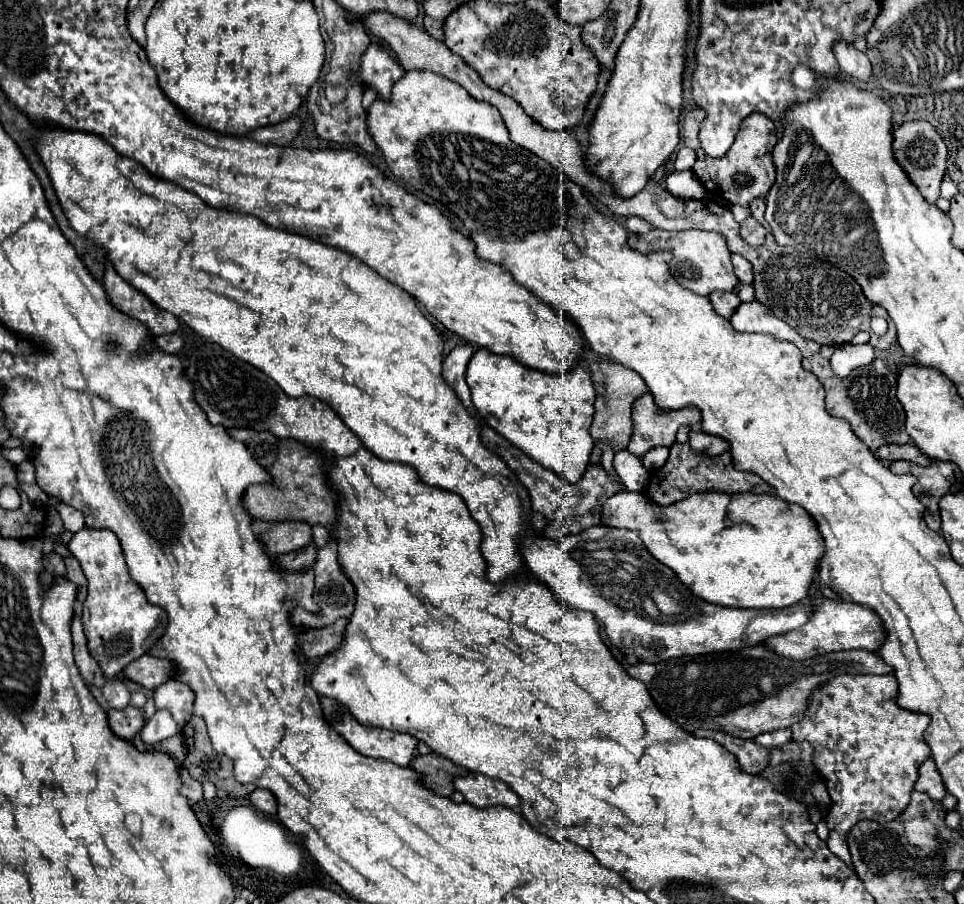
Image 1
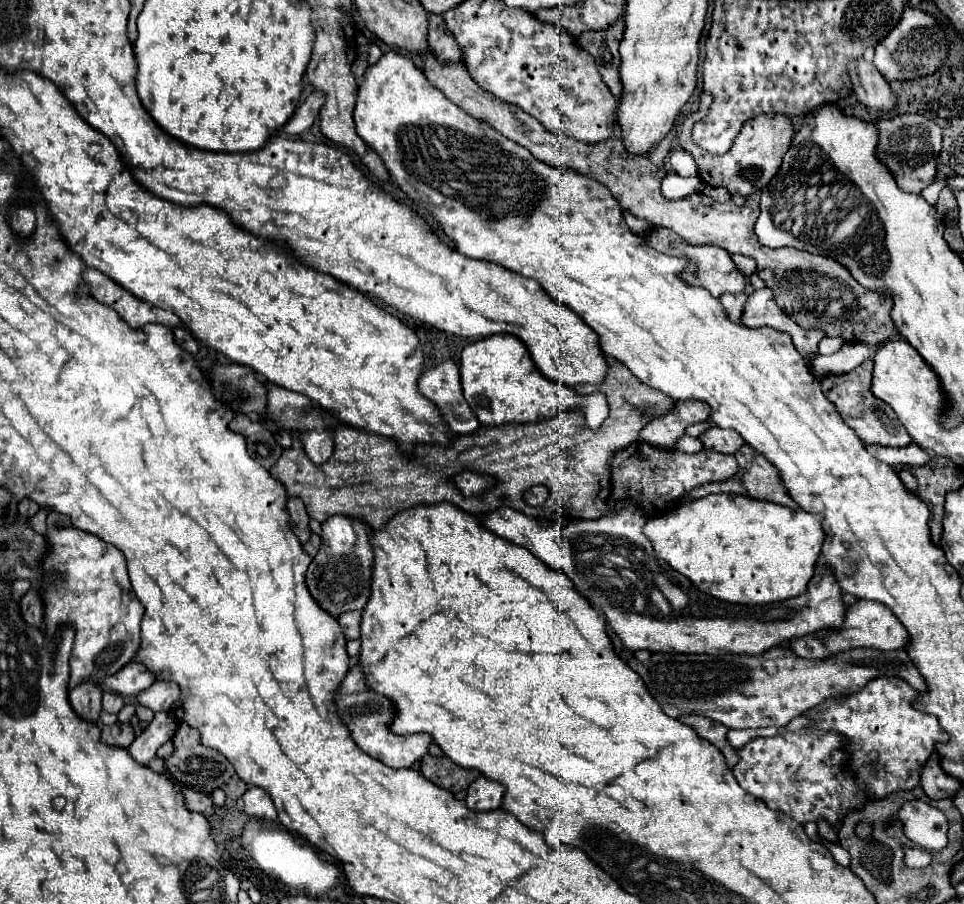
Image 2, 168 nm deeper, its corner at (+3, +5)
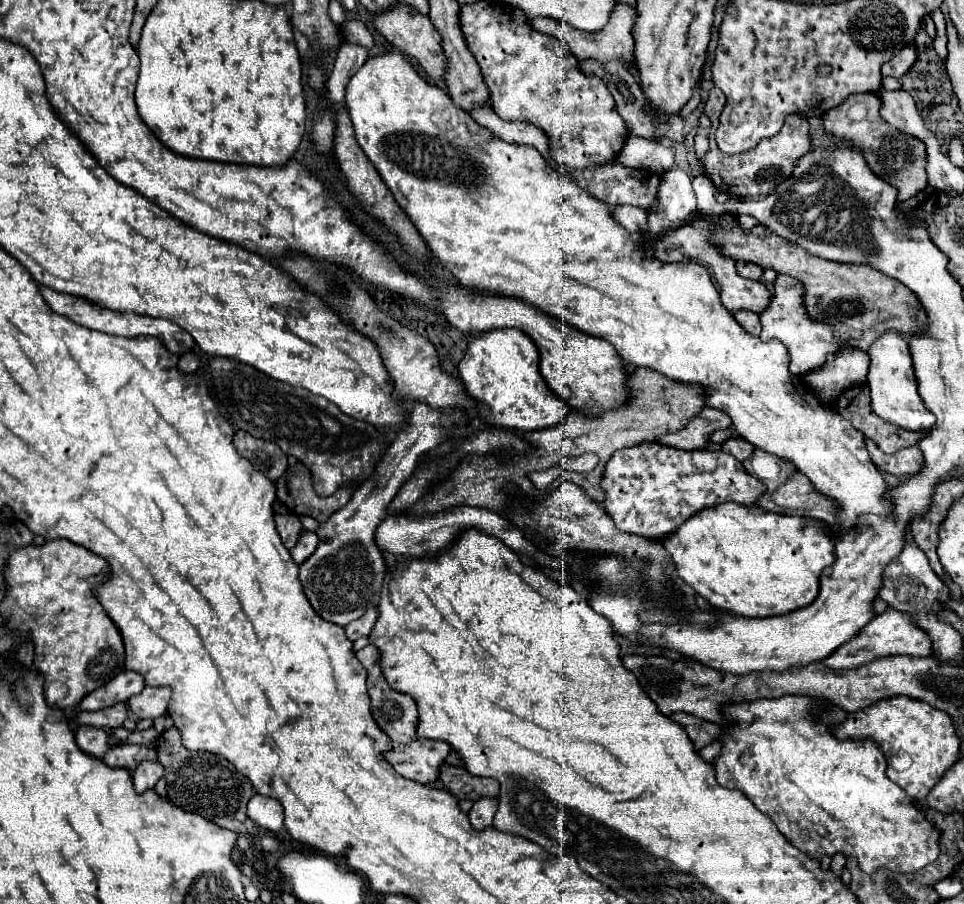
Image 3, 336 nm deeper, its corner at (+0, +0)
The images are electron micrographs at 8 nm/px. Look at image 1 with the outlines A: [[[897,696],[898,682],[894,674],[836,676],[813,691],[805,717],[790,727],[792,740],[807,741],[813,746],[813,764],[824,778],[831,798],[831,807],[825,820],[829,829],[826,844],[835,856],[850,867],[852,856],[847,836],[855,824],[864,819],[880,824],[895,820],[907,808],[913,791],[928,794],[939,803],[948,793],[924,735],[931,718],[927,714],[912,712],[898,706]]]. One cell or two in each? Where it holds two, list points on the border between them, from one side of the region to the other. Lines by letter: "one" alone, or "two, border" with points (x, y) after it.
A: two, border (931, 757), (929, 756), (918, 768), (918, 777), (913, 786), (914, 790)

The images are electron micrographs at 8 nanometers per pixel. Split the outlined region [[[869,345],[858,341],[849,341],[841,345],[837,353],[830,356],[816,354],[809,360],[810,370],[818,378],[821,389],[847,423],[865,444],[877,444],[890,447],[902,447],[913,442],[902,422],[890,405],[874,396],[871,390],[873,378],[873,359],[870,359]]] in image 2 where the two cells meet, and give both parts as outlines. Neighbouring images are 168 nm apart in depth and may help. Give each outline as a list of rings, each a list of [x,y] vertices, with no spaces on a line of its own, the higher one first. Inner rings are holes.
[[[849,341],[841,345],[841,349],[833,355],[816,354],[809,360],[810,370],[818,379],[823,376],[849,373],[870,358],[868,346],[858,341]]]
[[[873,359],[864,361],[859,367],[842,375],[830,375],[819,378],[821,389],[840,414],[840,418],[847,423],[865,444],[877,444],[890,447],[902,447],[913,442],[906,432],[902,422],[890,405],[874,396],[871,390],[873,378]]]

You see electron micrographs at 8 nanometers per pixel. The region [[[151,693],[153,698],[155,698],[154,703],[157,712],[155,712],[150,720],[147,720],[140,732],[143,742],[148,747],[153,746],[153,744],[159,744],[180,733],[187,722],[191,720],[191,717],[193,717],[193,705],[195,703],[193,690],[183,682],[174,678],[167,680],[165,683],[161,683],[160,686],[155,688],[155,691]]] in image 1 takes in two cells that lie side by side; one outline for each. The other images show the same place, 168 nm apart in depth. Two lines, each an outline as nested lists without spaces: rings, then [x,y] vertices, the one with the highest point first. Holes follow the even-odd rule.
[[[172,678],[161,683],[151,693],[155,698],[155,708],[169,711],[180,729],[184,729],[187,722],[193,717],[193,705],[195,703],[193,690],[183,682]]]
[[[156,710],[154,716],[143,725],[140,736],[148,747],[159,744],[181,732],[180,726],[167,710]]]

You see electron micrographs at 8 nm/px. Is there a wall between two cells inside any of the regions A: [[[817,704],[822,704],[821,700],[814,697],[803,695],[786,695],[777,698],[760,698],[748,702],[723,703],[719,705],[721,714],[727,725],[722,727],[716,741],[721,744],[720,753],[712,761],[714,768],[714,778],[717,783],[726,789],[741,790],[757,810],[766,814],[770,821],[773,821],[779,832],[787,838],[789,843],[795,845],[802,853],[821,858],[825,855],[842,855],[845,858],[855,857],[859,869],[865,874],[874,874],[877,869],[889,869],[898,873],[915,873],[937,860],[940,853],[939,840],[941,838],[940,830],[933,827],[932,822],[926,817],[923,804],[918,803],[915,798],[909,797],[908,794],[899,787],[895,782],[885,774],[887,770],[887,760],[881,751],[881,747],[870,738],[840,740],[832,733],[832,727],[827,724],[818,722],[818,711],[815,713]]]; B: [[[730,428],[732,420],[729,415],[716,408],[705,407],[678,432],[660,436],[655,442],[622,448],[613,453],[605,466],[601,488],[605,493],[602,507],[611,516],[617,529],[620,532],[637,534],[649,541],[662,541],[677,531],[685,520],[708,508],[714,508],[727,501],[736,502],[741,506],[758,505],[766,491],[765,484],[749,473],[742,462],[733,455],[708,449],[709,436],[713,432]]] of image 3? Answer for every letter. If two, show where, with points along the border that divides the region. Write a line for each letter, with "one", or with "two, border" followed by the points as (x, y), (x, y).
A: one
B: two, border (657, 441), (680, 449), (707, 449)

